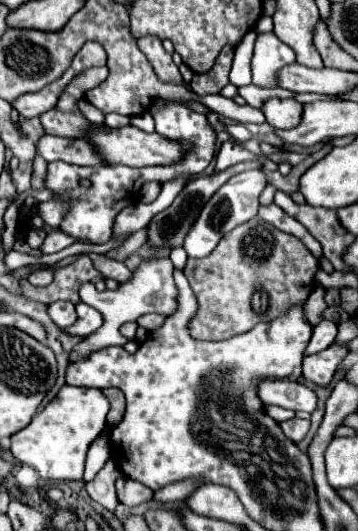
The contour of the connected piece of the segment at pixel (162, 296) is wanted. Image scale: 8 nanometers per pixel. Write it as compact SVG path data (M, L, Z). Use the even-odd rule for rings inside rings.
M169 257L143 259L141 265L133 271L133 275L125 283L119 283L119 287L115 291L105 289L103 293L99 293L93 283L83 283L79 289L79 297L83 303L95 307L103 315L103 325L91 337L85 337L81 343L77 343L73 347L73 351L69 355L69 363L77 363L81 359L87 359L91 353L107 349L107 347L124 346L128 340L121 335L119 327L127 321L137 321L145 313L171 315L171 311L176 311L177 288L173 283L173 263ZM145 297L149 297L147 311L145 311Z

